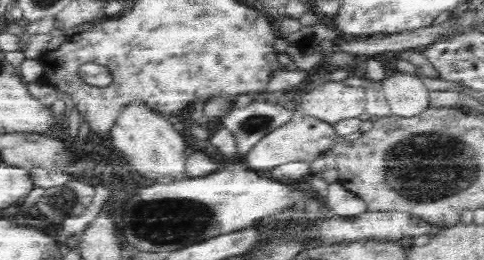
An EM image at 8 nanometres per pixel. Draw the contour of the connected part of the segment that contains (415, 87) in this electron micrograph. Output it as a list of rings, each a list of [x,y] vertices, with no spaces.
[[[397,71],[383,81],[391,113],[396,117],[409,118],[420,115],[430,107],[429,91],[425,81],[414,73]]]

